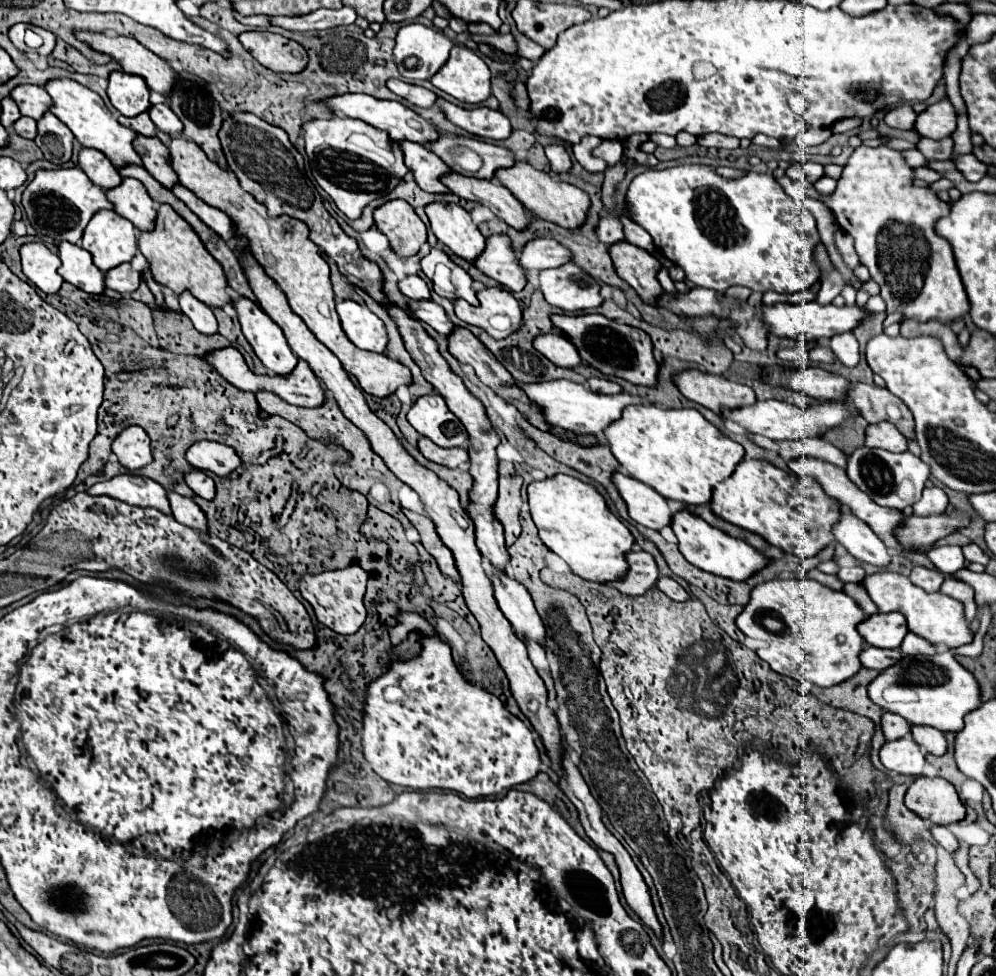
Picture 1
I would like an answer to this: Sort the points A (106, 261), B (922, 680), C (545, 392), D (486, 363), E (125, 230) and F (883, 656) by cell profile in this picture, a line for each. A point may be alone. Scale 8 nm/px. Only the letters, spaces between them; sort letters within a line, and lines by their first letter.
A E
B
C
D
F

